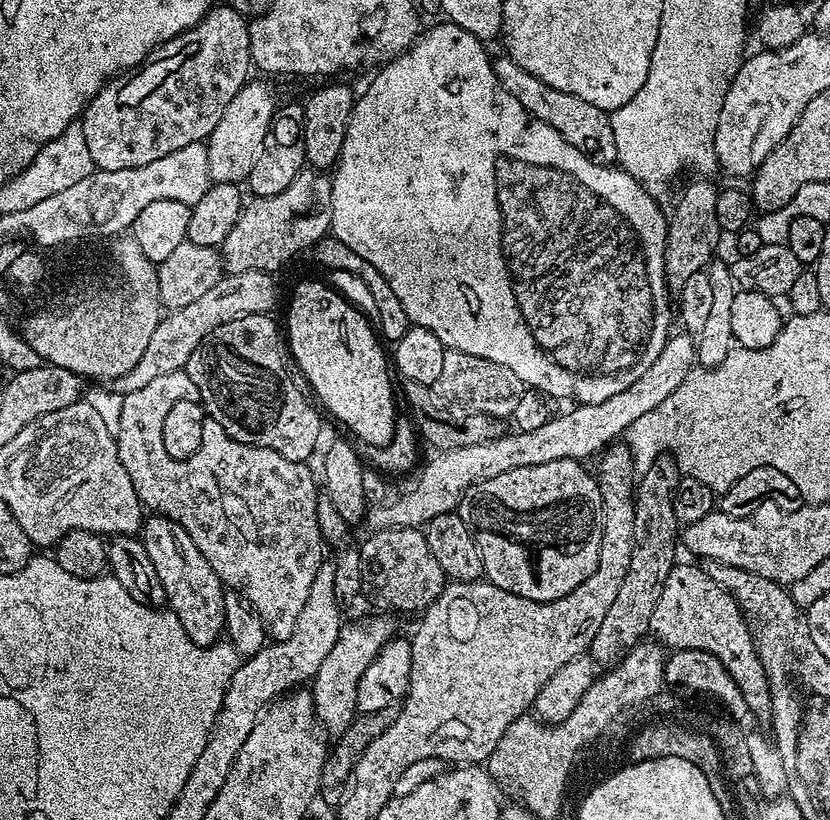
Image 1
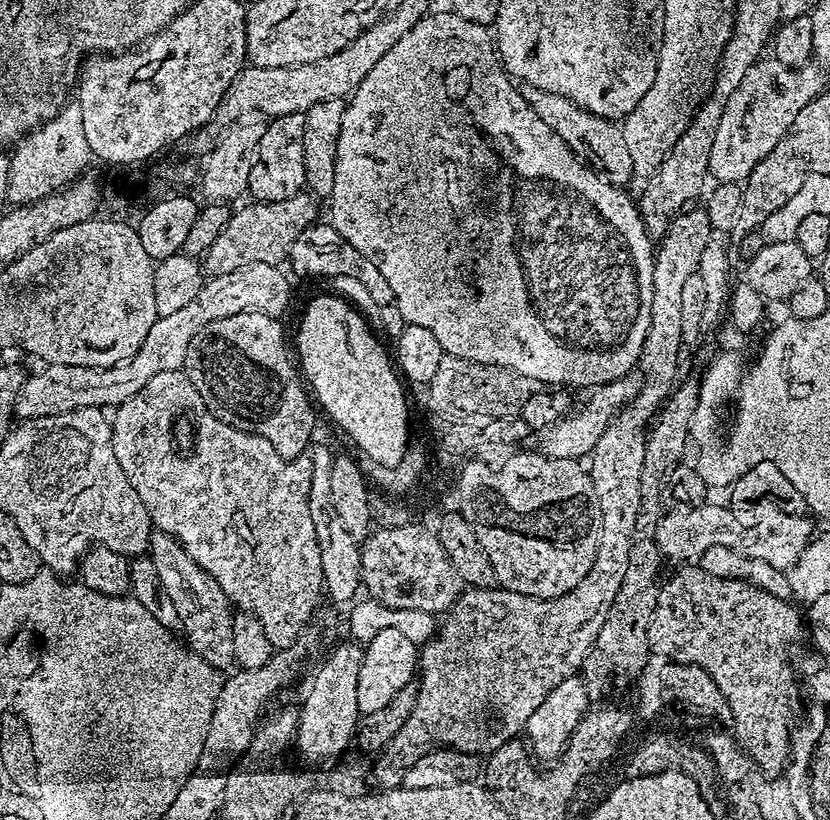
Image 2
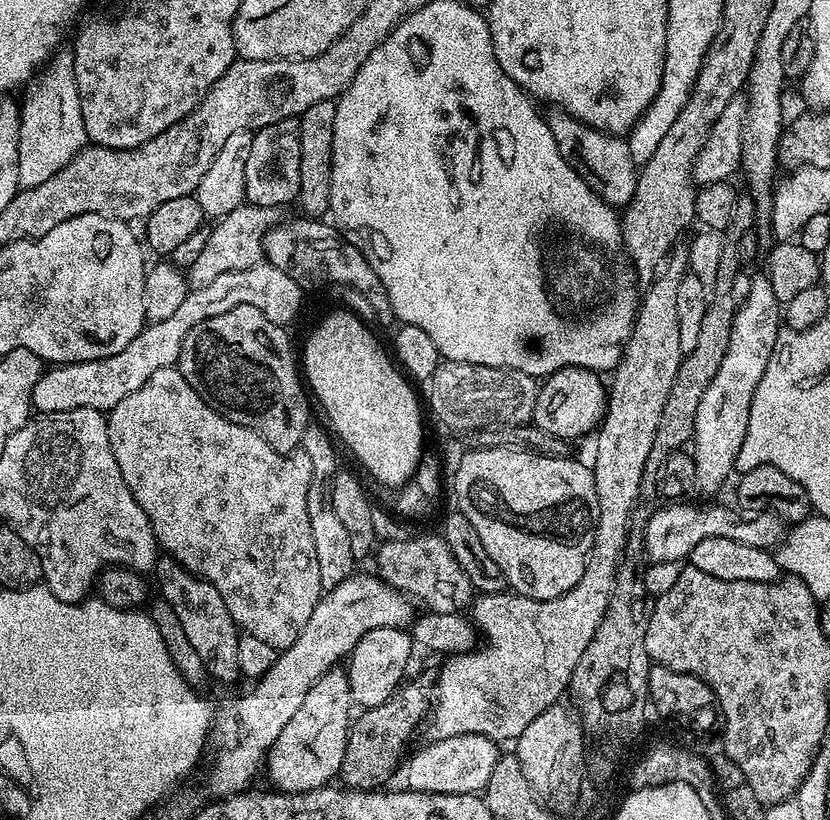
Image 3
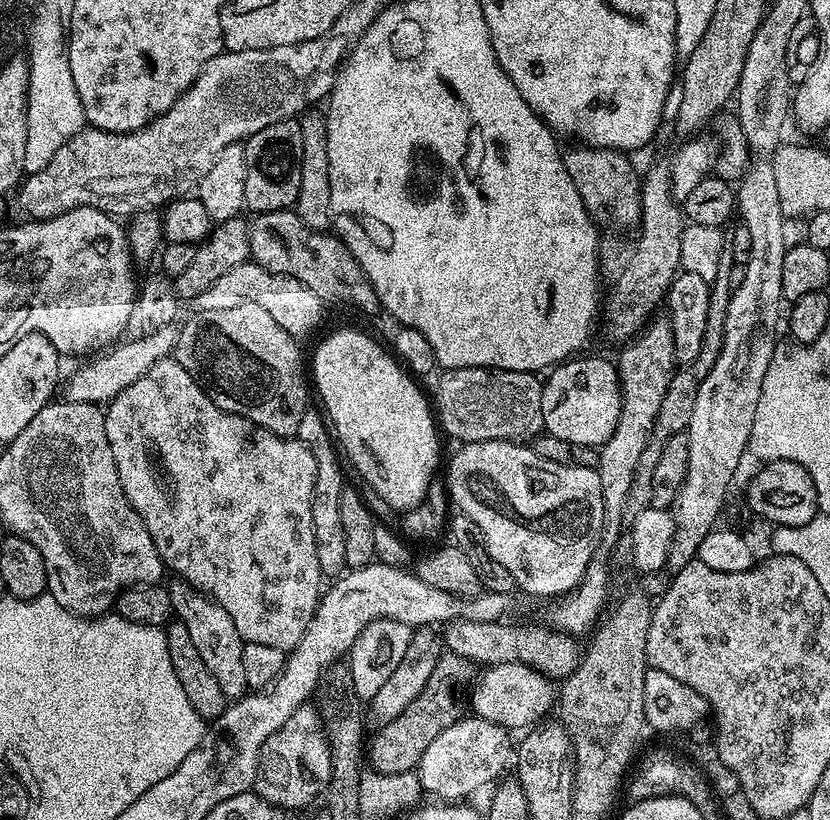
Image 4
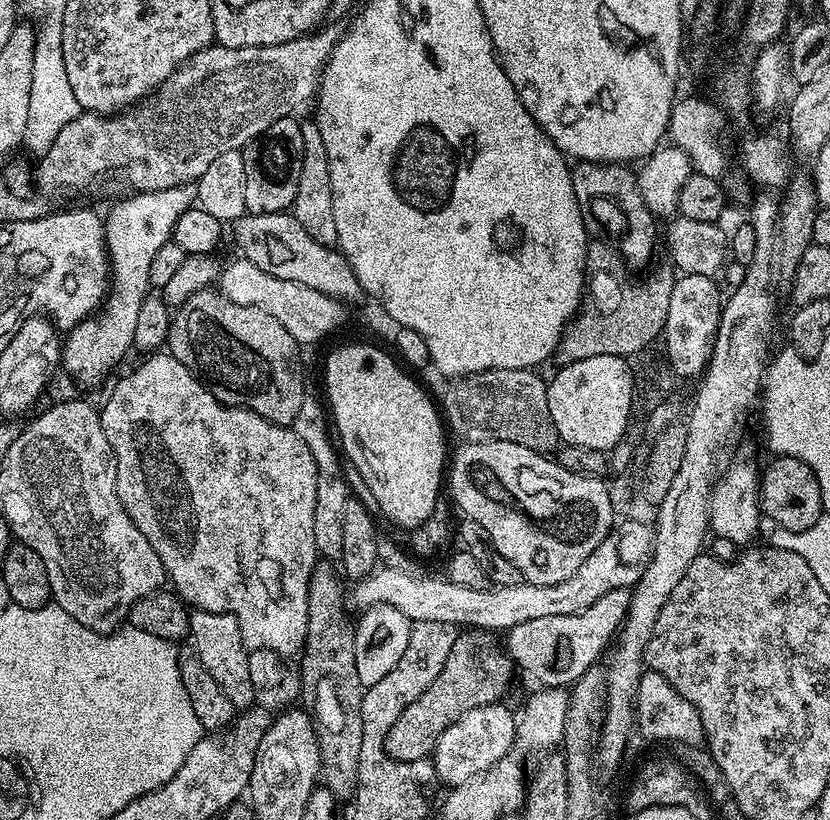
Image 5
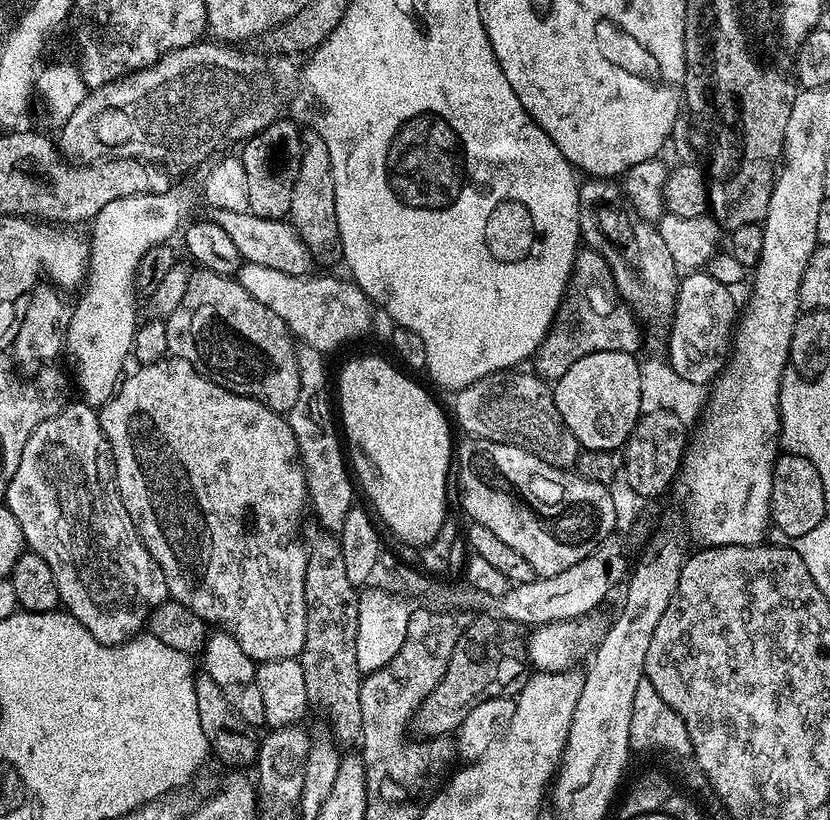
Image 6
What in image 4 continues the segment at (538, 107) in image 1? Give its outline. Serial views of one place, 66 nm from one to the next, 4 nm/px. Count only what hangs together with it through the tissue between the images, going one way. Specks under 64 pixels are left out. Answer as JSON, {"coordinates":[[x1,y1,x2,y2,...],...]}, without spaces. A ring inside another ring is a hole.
{"coordinates":[[572,146,563,153,566,174,574,182,582,202,601,229,632,228,640,224,641,173,631,164,629,157,615,148,589,148]]}

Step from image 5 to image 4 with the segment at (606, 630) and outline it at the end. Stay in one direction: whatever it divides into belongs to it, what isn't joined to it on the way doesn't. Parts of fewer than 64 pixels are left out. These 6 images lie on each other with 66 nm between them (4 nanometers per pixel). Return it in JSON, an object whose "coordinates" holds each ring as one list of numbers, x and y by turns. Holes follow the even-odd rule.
{"coordinates":[[451,620,442,630,445,649,456,656,465,657,471,663,482,666,520,663,530,665,551,680,563,680,577,667,580,661,578,648,571,633,538,624,508,624,505,621,474,622,473,620]]}

